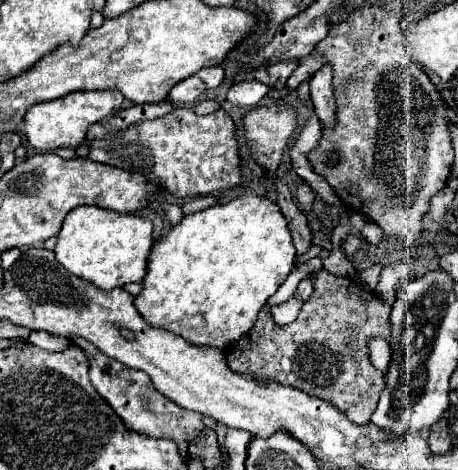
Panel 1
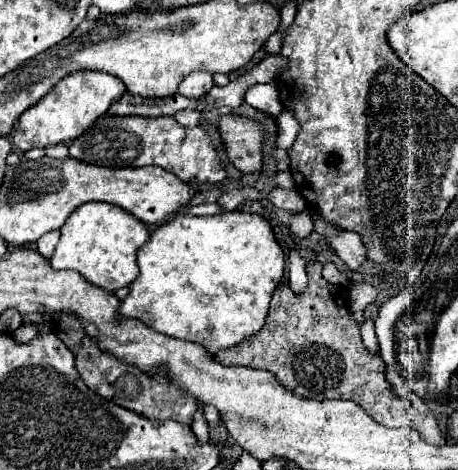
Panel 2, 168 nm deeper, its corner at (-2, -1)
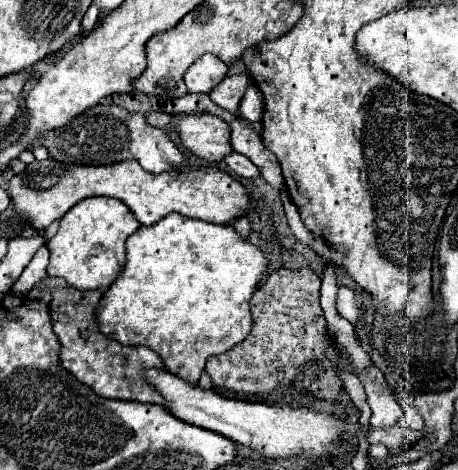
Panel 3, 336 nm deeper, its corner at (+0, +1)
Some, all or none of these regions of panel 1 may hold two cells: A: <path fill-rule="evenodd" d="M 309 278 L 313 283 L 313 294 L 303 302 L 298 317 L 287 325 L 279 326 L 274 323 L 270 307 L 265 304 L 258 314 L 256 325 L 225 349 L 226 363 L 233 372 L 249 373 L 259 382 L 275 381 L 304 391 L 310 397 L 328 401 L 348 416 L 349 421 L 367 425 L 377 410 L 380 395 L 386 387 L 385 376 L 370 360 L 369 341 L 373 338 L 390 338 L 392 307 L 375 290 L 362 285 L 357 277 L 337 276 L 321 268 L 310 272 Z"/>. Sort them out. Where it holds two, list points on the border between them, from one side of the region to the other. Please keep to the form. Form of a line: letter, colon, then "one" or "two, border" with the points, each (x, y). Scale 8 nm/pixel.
A: one

